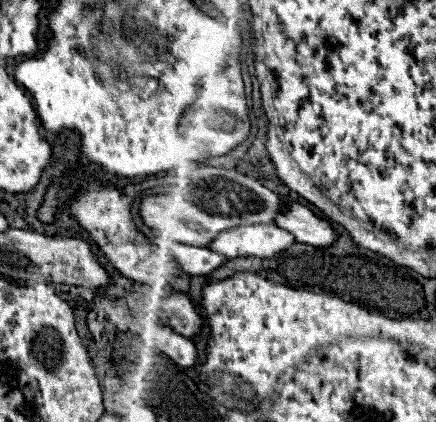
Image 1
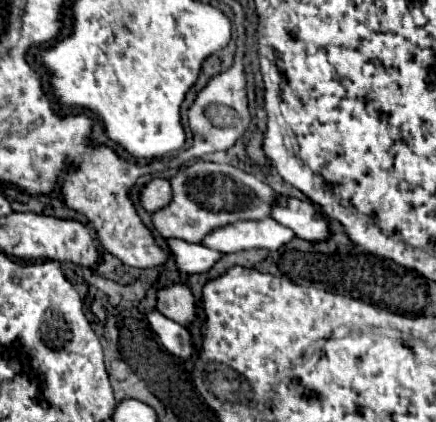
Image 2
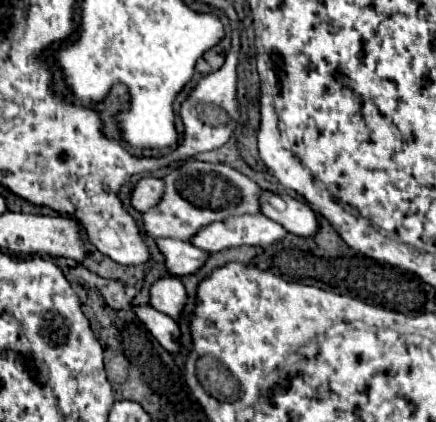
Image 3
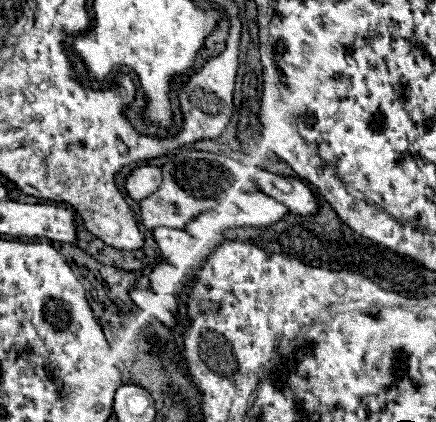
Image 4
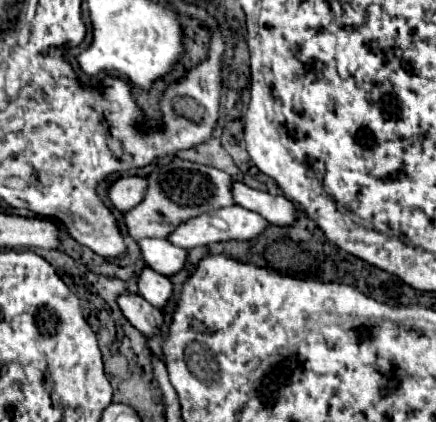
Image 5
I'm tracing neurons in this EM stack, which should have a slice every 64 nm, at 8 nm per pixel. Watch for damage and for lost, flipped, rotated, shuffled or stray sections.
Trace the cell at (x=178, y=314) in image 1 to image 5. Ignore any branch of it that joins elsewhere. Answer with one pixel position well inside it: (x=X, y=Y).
(x=156, y=289)

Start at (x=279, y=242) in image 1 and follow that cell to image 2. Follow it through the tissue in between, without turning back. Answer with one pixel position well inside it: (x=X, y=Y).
(x=268, y=234)

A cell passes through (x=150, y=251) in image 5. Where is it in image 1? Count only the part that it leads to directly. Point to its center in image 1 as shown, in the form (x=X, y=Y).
(x=194, y=261)

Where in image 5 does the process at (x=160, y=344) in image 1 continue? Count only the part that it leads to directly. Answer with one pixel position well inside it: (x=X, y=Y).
(x=147, y=318)

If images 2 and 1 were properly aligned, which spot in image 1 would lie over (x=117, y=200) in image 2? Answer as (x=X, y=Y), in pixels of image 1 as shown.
(x=107, y=214)

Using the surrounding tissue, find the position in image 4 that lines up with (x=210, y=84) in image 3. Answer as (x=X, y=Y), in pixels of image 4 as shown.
(x=217, y=74)

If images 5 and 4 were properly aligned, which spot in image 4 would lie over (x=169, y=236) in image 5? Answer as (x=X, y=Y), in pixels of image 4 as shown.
(x=175, y=226)

